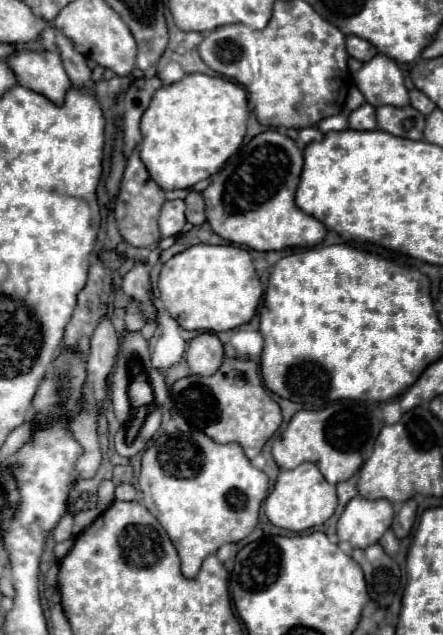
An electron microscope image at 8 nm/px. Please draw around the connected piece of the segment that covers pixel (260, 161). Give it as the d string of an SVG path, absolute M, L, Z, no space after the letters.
M274 129L242 145L202 193L206 199L206 219L212 231L230 243L246 245L256 251L320 245L326 227L308 213L302 213L294 203L302 163L302 151L296 143Z

